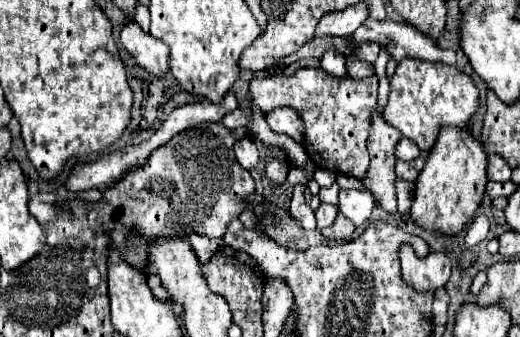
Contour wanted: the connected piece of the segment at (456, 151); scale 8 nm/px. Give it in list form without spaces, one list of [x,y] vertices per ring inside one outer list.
[[[442,126],[434,148],[430,150],[424,170],[416,180],[414,202],[410,214],[414,222],[426,230],[438,230],[444,234],[458,234],[472,218],[484,198],[488,152],[470,128]]]

